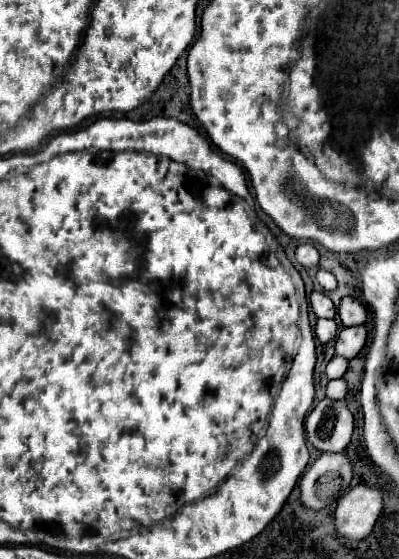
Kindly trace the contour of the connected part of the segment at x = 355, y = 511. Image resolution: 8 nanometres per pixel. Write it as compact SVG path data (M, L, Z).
M370 484L350 488L336 506L336 530L340 536L362 540L366 538L382 512L382 490Z

